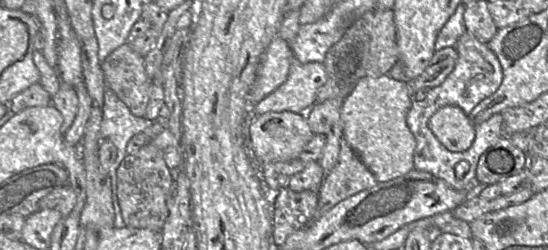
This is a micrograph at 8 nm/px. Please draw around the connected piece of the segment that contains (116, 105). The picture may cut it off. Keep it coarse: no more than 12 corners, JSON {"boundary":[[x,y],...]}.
{"boundary":[[110,89],[104,94],[101,140],[117,148],[108,169],[112,195],[116,172],[135,134],[157,120],[134,116]]}

